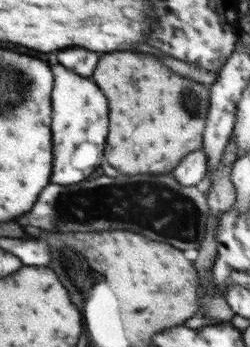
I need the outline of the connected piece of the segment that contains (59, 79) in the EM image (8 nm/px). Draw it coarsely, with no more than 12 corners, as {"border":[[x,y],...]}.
{"border":[[52,66],[50,183],[85,181],[104,156],[100,88]]}

